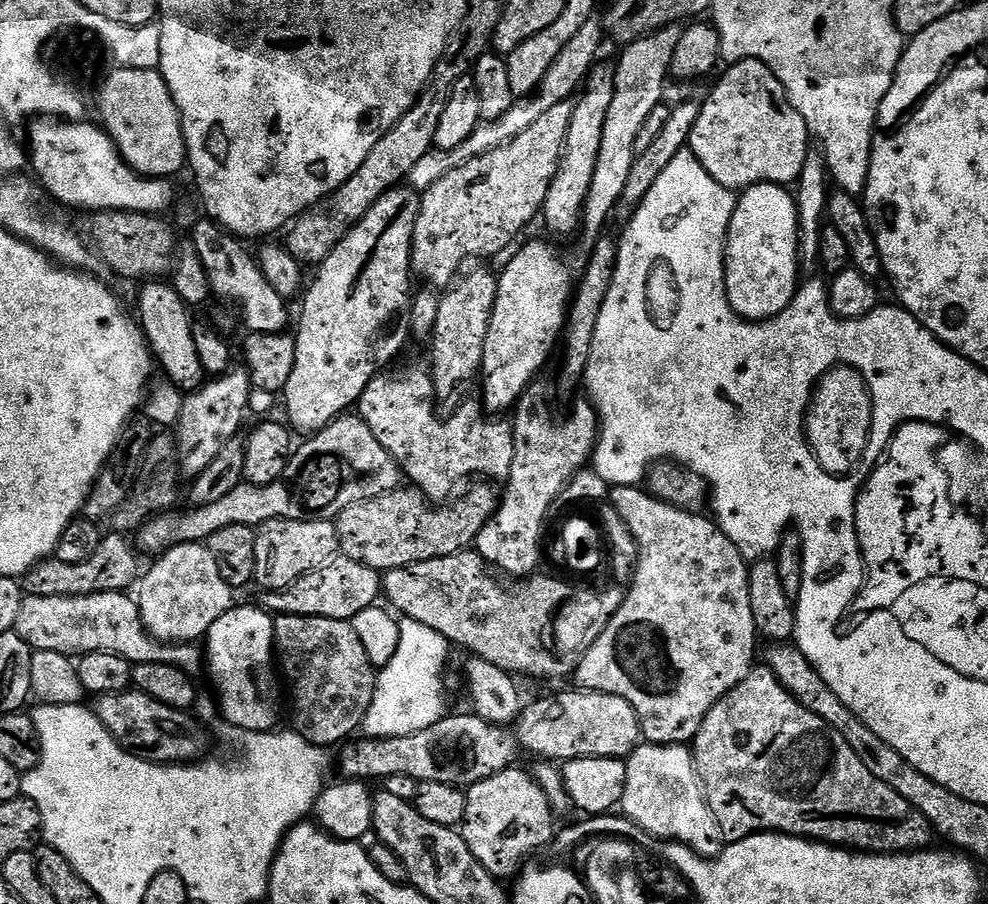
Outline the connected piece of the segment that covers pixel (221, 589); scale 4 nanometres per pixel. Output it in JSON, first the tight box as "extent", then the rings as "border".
{"extent":[139,544,233,642],"border":[[[179,544],[168,548],[139,581],[140,617],[148,633],[165,642],[196,642],[207,637],[210,626],[233,607],[233,589],[218,574],[218,565],[204,544]]]}

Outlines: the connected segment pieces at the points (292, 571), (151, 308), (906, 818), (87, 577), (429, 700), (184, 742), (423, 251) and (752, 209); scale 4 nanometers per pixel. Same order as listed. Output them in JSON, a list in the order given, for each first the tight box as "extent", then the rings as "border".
[{"extent":[254,520,341,592],"border":[[[271,520],[256,529],[254,558],[255,583],[269,592],[281,592],[294,581],[314,570],[326,567],[341,555],[340,539],[331,520]]]},{"extent":[135,282,206,394],"border":[[[148,282],[141,288],[144,289],[136,300],[135,315],[152,349],[155,363],[159,371],[161,368],[168,375],[174,387],[181,388],[184,394],[191,394],[205,383],[206,373],[202,362],[198,362],[198,346],[194,346],[194,319],[190,307],[179,297],[178,290],[171,283]]]},{"extent":[690,666,934,854],"border":[[[767,666],[753,667],[723,695],[700,720],[700,729],[690,744],[704,799],[719,822],[721,833],[743,838],[774,832],[877,854],[914,852],[931,845],[928,843],[934,840],[934,833],[930,822],[902,794],[890,790],[886,782],[878,782],[844,739],[822,722],[818,714],[810,714],[810,710],[803,708]]]},{"extent":[22,535,141,596],"border":[[[105,535],[96,552],[82,562],[62,562],[49,558],[36,565],[32,571],[27,572],[22,578],[24,591],[29,596],[85,596],[95,592],[123,592],[129,591],[128,587],[137,583],[141,575],[138,548],[130,539],[124,536]]]},{"extent":[362,618,448,737],"border":[[[407,618],[400,620],[398,650],[394,650],[394,658],[379,669],[372,705],[362,725],[365,737],[414,734],[434,726],[434,722],[444,717],[444,667],[448,664],[448,651],[448,640],[442,638],[438,630],[430,630],[430,626]]]},{"extent":[94,690,208,764],"border":[[[129,690],[101,696],[95,701],[94,711],[108,728],[108,733],[123,748],[153,764],[187,764],[199,761],[205,755],[203,752],[208,744],[208,736],[200,729],[199,722],[191,720],[187,711],[166,706],[145,692]]]},{"extent":[412,99,574,290],"border":[[[571,99],[558,102],[550,107],[529,129],[500,149],[474,157],[473,160],[455,167],[420,196],[421,214],[414,226],[412,239],[412,270],[417,277],[429,280],[436,290],[447,290],[461,275],[467,260],[475,256],[496,256],[503,248],[508,248],[520,236],[520,231],[541,215],[546,194],[550,194],[550,182],[560,169],[560,159],[566,146],[566,134],[570,130],[570,120],[574,104]]]},{"extent":[724,184,800,320],"border":[[[752,184],[739,193],[736,209],[730,218],[728,239],[724,246],[724,281],[730,306],[743,320],[773,320],[796,297],[800,266],[800,216],[796,213],[795,195],[779,184]]]}]

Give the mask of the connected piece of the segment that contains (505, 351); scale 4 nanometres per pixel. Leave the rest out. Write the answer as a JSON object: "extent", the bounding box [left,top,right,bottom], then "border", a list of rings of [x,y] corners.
{"extent":[482,244,574,414],"border":[[[528,244],[508,265],[504,268],[504,273],[501,271],[498,276],[498,294],[496,295],[496,301],[494,302],[494,310],[492,311],[492,317],[490,318],[490,326],[488,327],[488,333],[486,334],[486,350],[484,351],[484,363],[482,365],[482,381],[484,380],[484,400],[482,404],[489,413],[492,414],[504,414],[507,410],[515,409],[516,403],[520,400],[520,395],[526,391],[531,384],[537,379],[536,376],[544,368],[544,363],[552,356],[552,351],[556,348],[556,339],[561,339],[562,333],[566,328],[566,321],[570,316],[570,301],[574,296],[574,276],[572,280],[572,272],[568,269],[568,264],[551,248],[548,244]]]}

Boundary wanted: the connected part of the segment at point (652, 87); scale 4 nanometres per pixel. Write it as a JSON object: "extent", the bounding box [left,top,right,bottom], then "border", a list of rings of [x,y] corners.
{"extent":[582,26,681,242],"border":[[[676,26],[661,28],[649,36],[643,36],[623,49],[620,65],[616,68],[616,88],[606,114],[606,126],[602,130],[602,150],[598,150],[598,166],[594,170],[594,182],[584,204],[582,236],[588,242],[600,239],[605,231],[604,223],[616,208],[619,200],[625,199],[626,182],[638,155],[636,139],[648,120],[648,115],[660,104],[664,96],[664,83],[670,80],[674,50],[678,46],[681,29]]]}

